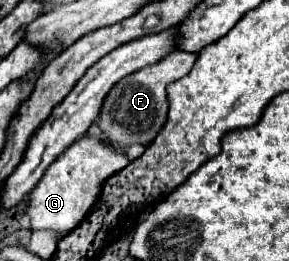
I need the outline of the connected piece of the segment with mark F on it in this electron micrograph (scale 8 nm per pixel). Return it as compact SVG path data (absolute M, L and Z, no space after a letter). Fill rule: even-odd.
M185 50L171 52L157 64L141 68L139 72L135 72L131 76L125 76L123 80L119 80L119 84L115 84L111 88L111 92L105 96L101 112L99 112L99 128L113 146L119 146L119 148L127 148L133 144L149 146L155 140L157 132L161 130L161 126L167 118L165 88L171 82L189 74L195 58L197 58L195 54L185 52Z

